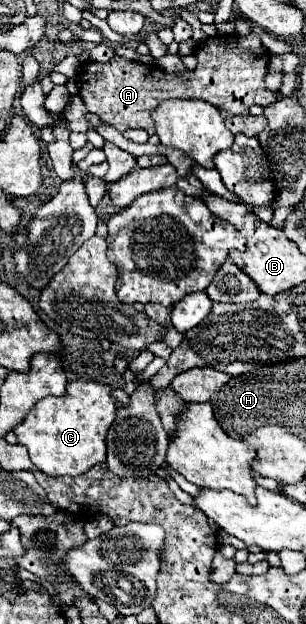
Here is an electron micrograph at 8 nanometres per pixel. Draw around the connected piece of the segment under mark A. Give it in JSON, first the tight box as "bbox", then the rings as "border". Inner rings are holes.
{"bbox":[78,33,276,135],"border":[[[256,33],[248,37],[210,37],[196,47],[196,57],[198,65],[186,79],[168,75],[156,65],[142,65],[122,57],[112,59],[108,65],[92,61],[78,69],[78,93],[90,113],[100,115],[100,119],[112,127],[120,127],[120,133],[130,127],[142,127],[148,135],[154,135],[152,113],[166,99],[204,99],[230,115],[248,115],[252,105],[268,107],[276,101],[276,95],[264,87],[264,77],[268,73],[268,51]]]}

